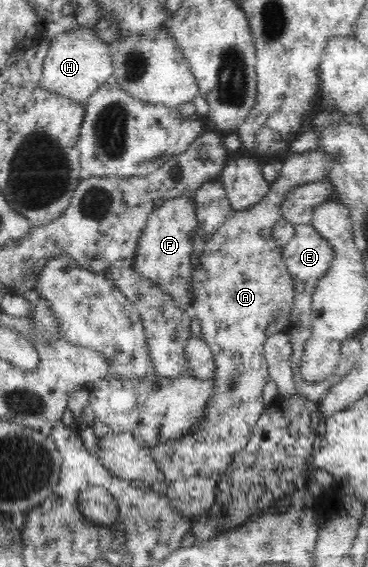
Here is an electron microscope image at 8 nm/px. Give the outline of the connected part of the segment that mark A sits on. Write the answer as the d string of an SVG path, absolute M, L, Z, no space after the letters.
M320 147L301 154L295 152L286 159L278 177L270 183L267 196L247 210L234 212L208 239L205 251L199 258L200 265L192 270L194 294L191 313L200 321L204 341L214 356L215 395L210 398L198 429L191 431L182 439L159 443L151 448L151 455L157 461L159 471L163 473L167 482L186 479L193 475L217 478L231 464L233 456L248 443L253 426L264 411L261 396L266 386L271 383L263 346L271 334L282 331L290 324L290 313L294 305L293 278L272 235L275 224L282 217L281 202L287 190L291 190L291 186L329 181L331 167L330 156Z

